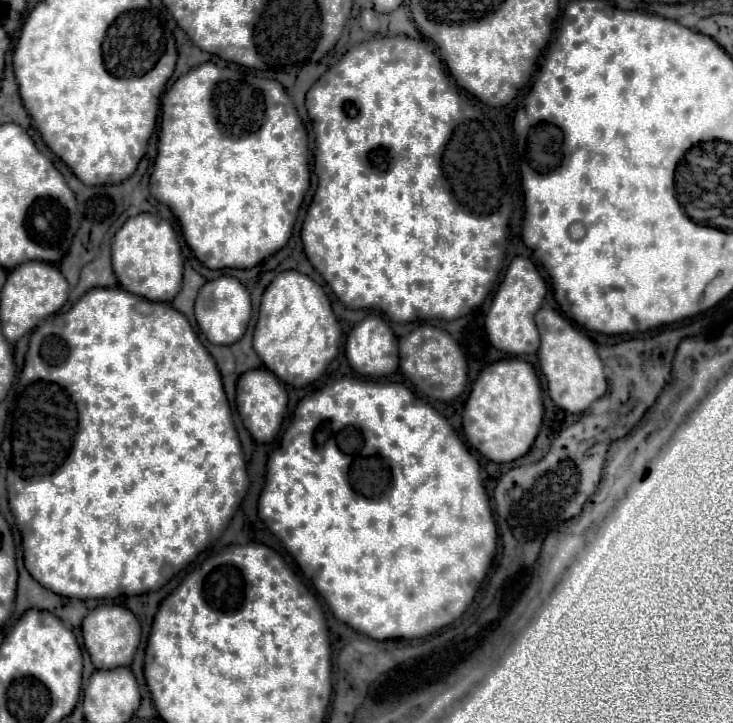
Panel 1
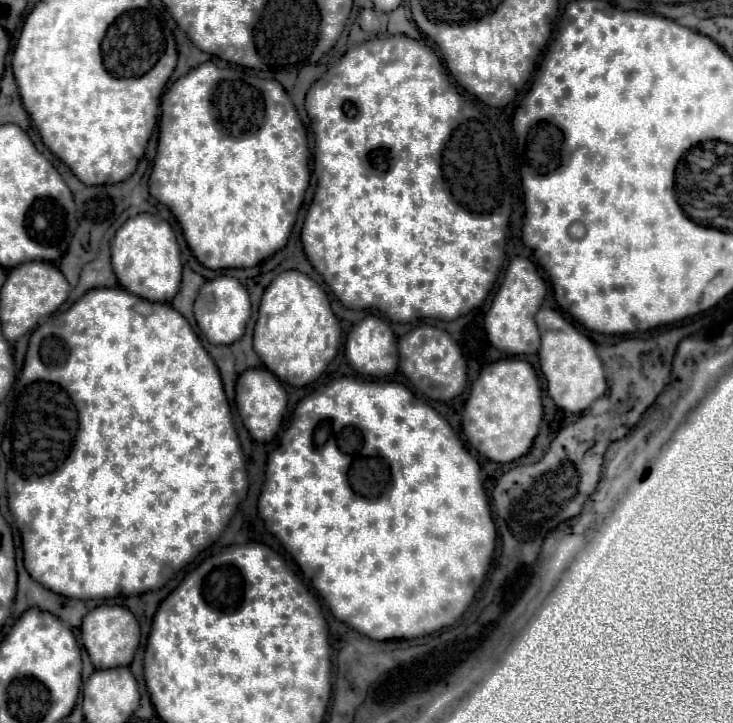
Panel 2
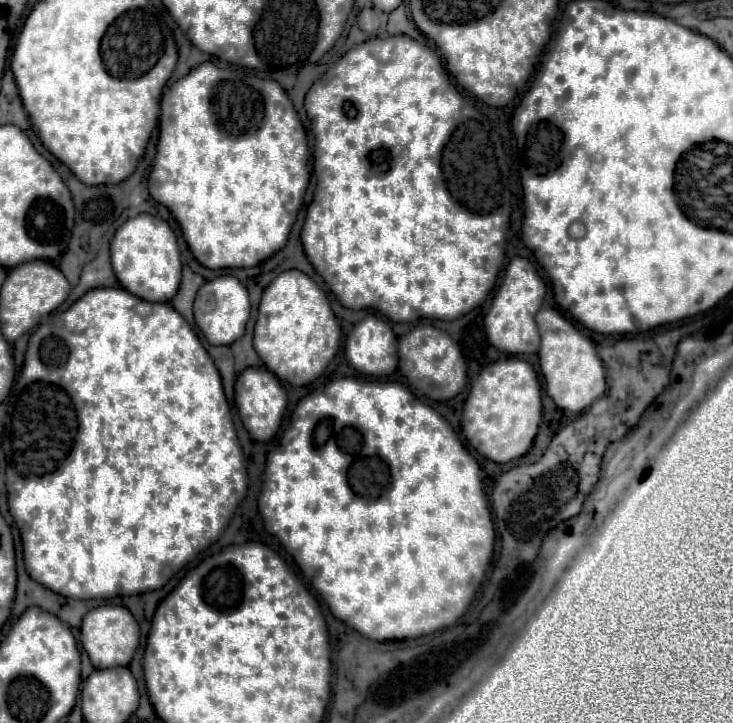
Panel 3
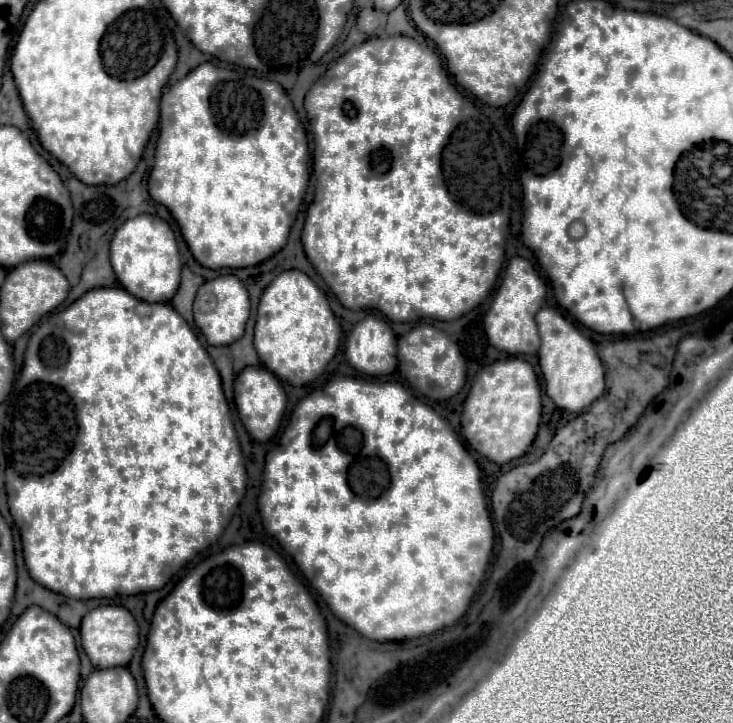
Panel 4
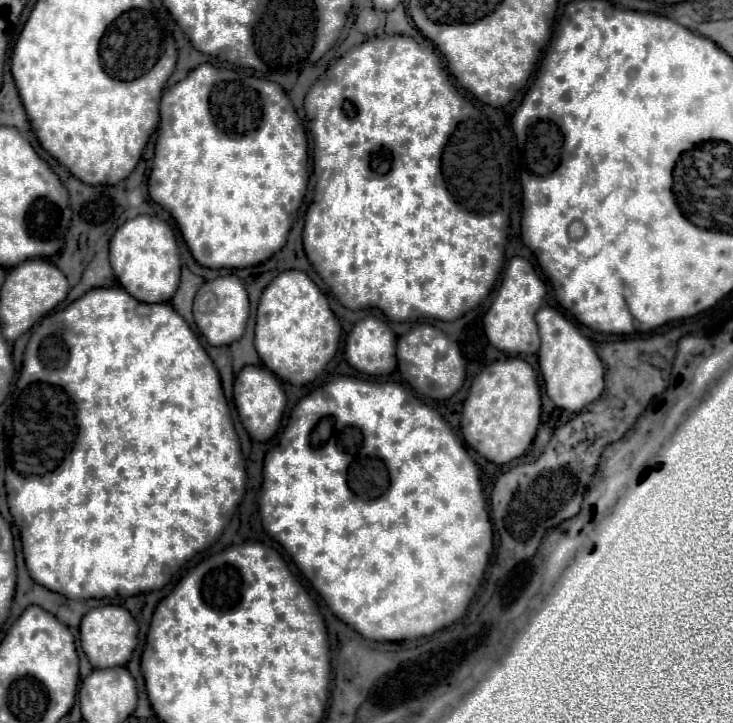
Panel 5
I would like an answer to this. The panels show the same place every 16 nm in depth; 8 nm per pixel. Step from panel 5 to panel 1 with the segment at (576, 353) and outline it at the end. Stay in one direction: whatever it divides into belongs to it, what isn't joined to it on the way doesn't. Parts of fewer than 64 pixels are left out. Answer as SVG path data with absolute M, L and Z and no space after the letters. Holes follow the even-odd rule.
M542 308L536 314L536 326L540 330L540 368L548 380L548 394L554 400L556 406L560 406L566 412L580 414L594 400L598 400L606 392L606 376L604 376L604 366L602 360L596 352L594 342L580 334L560 312L554 308Z

